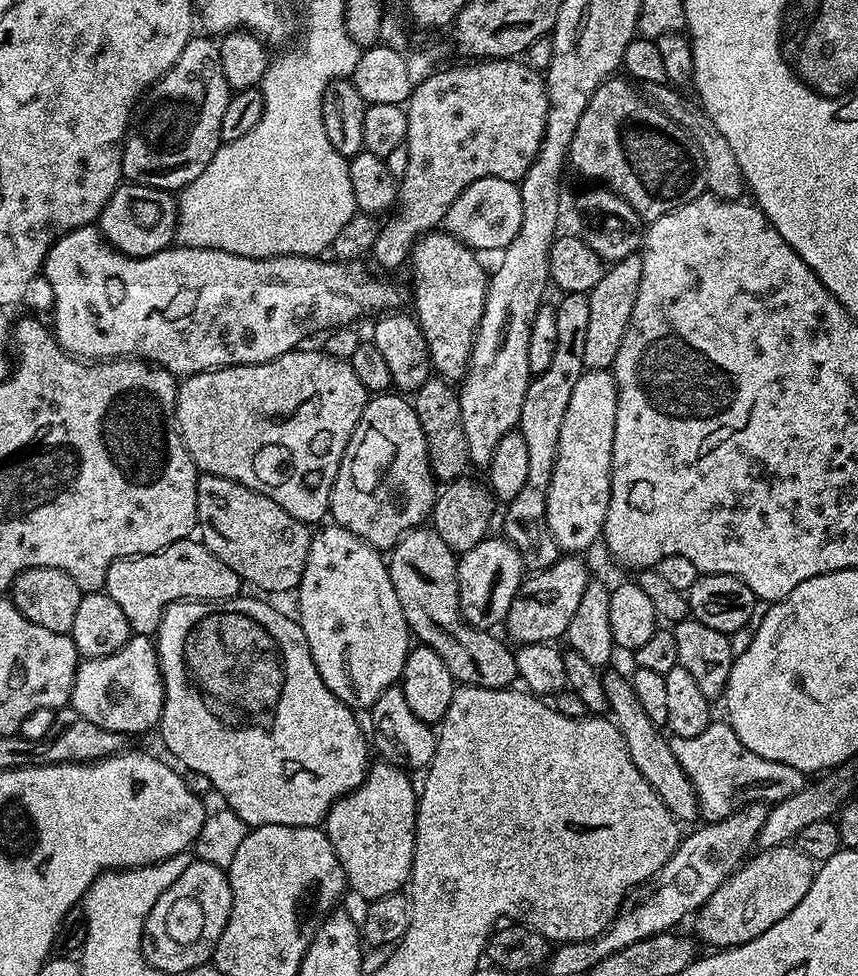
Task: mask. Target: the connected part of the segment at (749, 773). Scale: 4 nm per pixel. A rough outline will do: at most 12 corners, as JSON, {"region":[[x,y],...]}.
{"region":[[723,719],[672,736],[708,822],[798,794],[805,773],[746,750]]}

